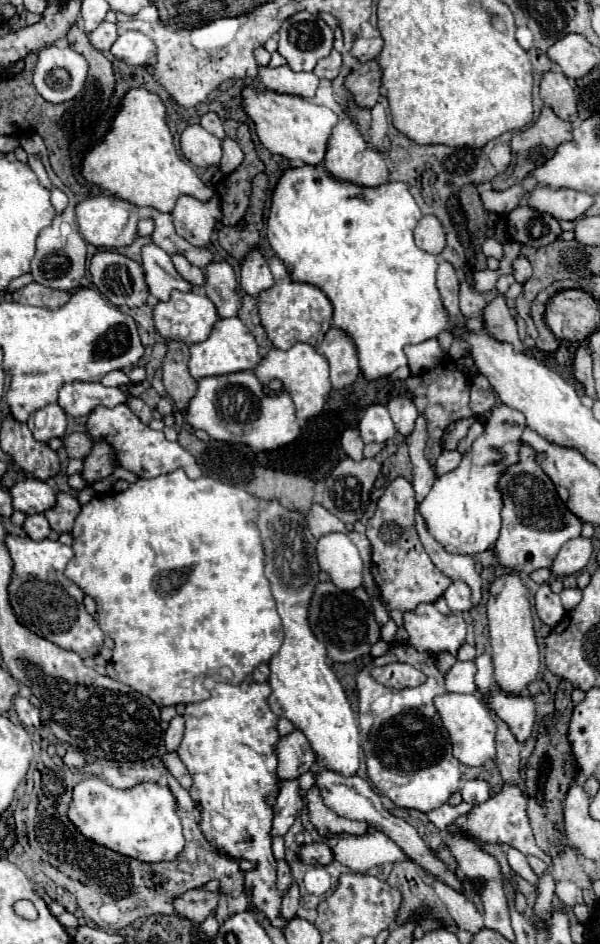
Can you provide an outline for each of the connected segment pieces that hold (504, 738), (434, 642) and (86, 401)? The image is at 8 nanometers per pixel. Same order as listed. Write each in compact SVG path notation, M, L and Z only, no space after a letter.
M494 715L494 721L498 723L498 751L496 751L496 763L500 769L500 775L504 779L504 783L518 783L520 781L520 743L514 739L512 731L506 727L506 723L502 723L502 719L498 719L498 715Z
M418 605L414 611L406 611L404 627L409 645L428 653L448 651L456 655L466 637L464 619L458 615L442 615L434 605Z
M98 381L94 383L64 383L58 391L58 405L72 417L84 417L94 407L116 407L126 403L126 393L118 387L104 387Z

